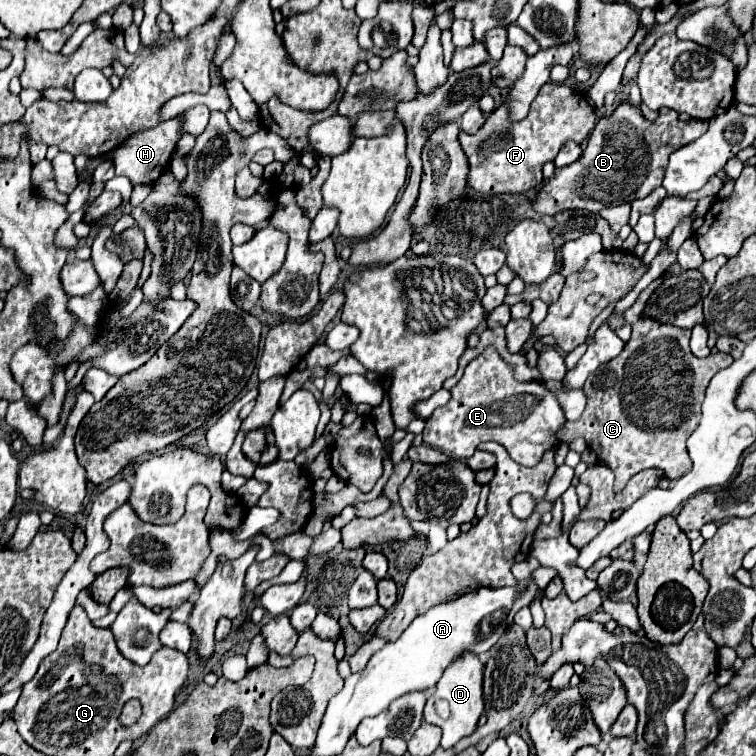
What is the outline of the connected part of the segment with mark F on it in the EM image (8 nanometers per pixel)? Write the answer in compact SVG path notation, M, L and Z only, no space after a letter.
M546 83L538 97L532 101L530 113L524 121L508 121L508 109L498 107L490 113L486 123L476 131L476 135L460 133L460 145L468 157L468 185L484 195L498 195L498 193L522 193L528 189L536 189L542 183L542 165L546 161L554 161L556 153L564 145L564 141L574 139L576 143L582 143L588 133L592 133L596 125L596 113L594 107L590 107L588 99L570 89L568 85L556 85L556 83Z

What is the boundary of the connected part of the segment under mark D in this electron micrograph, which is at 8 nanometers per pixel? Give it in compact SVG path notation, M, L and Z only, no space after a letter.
M464 651L460 653L460 657L456 657L448 669L444 671L442 679L438 681L438 685L434 687L434 691L430 693L426 707L424 707L424 719L426 723L438 725L442 729L442 741L440 747L450 749L454 747L462 737L470 735L476 725L480 715L484 713L484 699L482 699L482 671L484 665L480 661L480 657L476 653Z

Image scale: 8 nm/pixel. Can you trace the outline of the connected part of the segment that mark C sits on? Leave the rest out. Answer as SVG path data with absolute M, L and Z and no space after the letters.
M662 273L654 279L638 295L634 305L624 311L624 323L632 327L632 337L624 343L620 355L602 363L588 375L584 383L588 403L582 417L578 421L566 421L556 431L556 439L562 443L584 437L588 449L614 471L614 489L622 489L626 481L642 469L658 467L672 481L692 469L686 439L700 421L704 389L718 369L732 363L732 357L720 351L710 353L706 359L694 357L688 347L688 329L644 317L644 307L650 295L666 277L668 273Z

